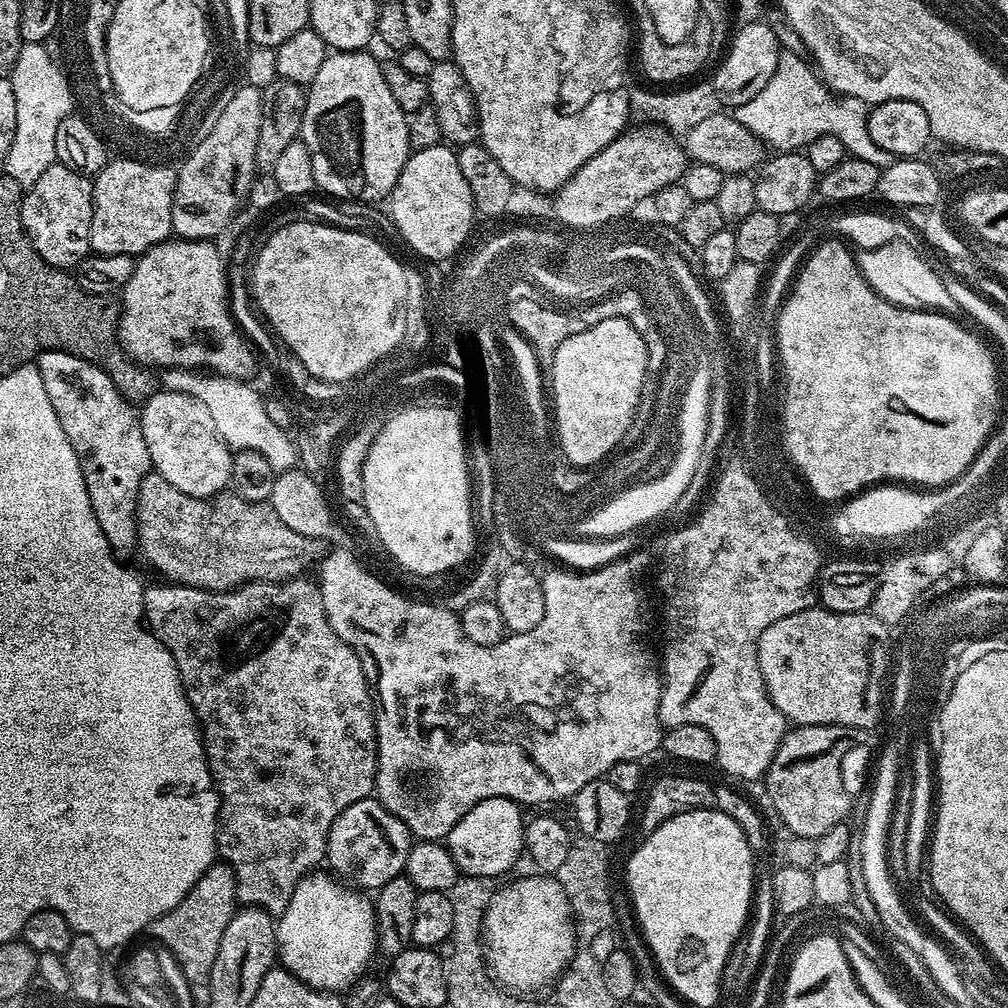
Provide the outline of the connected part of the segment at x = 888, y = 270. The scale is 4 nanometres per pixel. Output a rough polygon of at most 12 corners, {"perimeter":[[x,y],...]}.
{"perimeter":[[907,240],[855,253],[866,282],[901,308],[955,317],[936,273]]}

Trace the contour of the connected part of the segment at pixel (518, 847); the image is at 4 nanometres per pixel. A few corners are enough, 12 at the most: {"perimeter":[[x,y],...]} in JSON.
{"perimeter":[[490,798],[447,829],[465,876],[503,877],[524,852],[521,805]]}

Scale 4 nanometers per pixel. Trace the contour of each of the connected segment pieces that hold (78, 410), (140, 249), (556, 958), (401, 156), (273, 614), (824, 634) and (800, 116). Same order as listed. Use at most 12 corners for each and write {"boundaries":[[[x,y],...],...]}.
{"boundaries":[[[34,363],[112,551],[137,547],[141,413],[96,364]],[[116,158],[92,180],[91,251],[173,235],[176,172]],[[552,874],[501,883],[484,911],[488,974],[556,976],[572,938]],[[371,51],[322,62],[299,139],[319,191],[380,200],[408,116]],[[308,578],[144,589],[273,918],[377,787],[374,692]],[[823,606],[756,643],[796,726],[852,728],[866,654],[889,625]],[[804,56],[778,66],[736,120],[776,152],[834,134],[883,165],[869,105],[833,92]]]}

